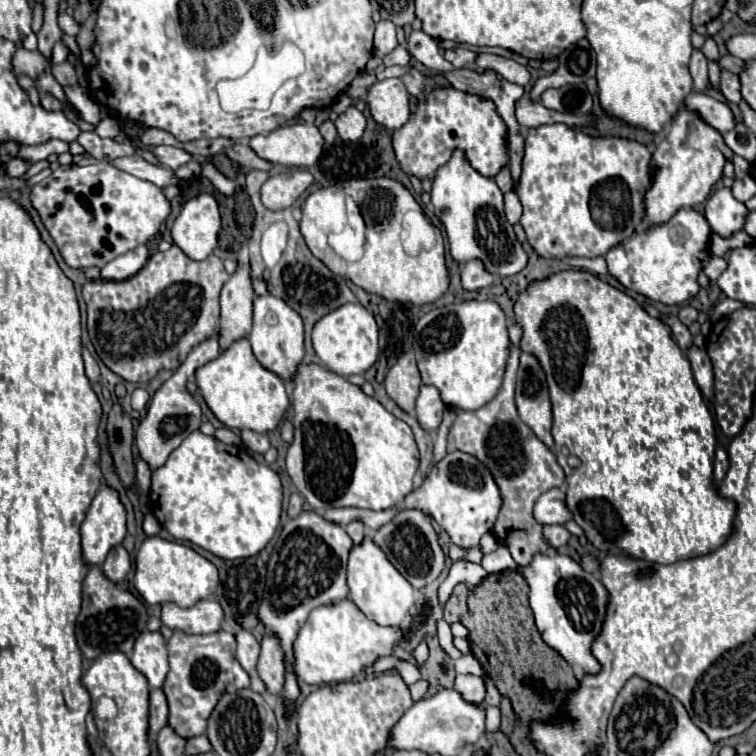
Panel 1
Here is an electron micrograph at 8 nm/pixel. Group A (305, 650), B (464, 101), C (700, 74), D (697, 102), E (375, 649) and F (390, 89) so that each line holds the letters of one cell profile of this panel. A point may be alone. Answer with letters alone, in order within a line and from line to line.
A E
B
C
D
F

